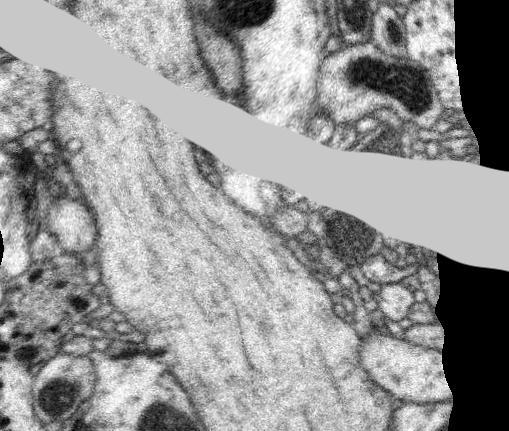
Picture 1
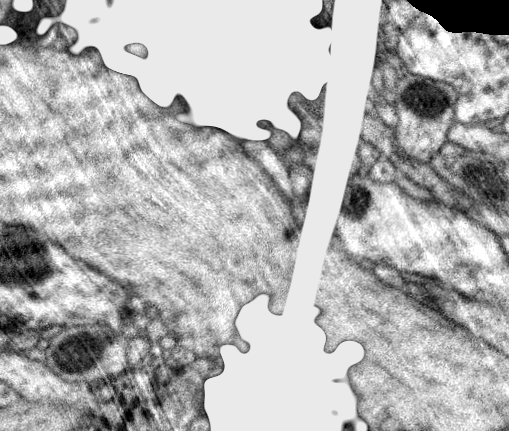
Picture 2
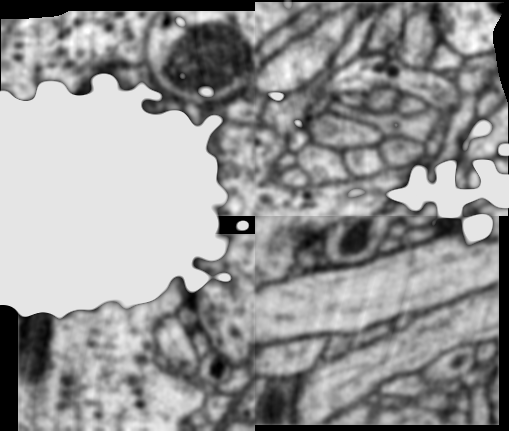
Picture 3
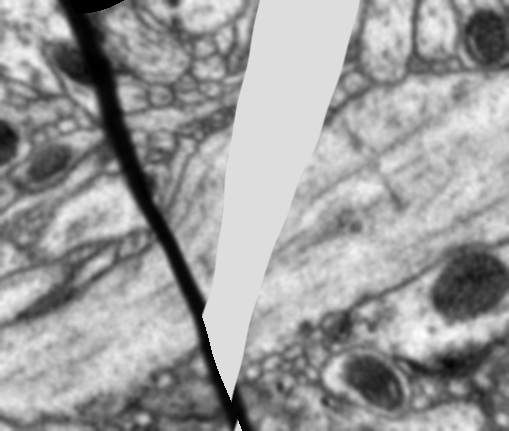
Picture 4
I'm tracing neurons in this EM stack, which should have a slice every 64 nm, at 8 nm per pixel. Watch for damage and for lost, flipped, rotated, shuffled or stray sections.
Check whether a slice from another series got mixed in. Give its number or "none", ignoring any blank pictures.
3

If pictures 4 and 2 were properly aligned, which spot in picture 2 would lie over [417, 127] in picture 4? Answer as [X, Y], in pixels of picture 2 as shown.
[95, 110]

